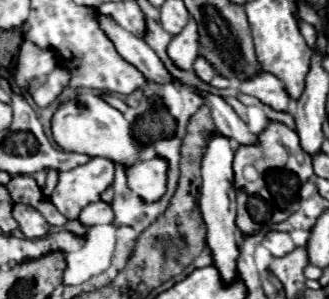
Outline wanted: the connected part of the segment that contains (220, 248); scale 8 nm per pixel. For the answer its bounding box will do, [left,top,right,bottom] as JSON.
[199,133,237,281]

